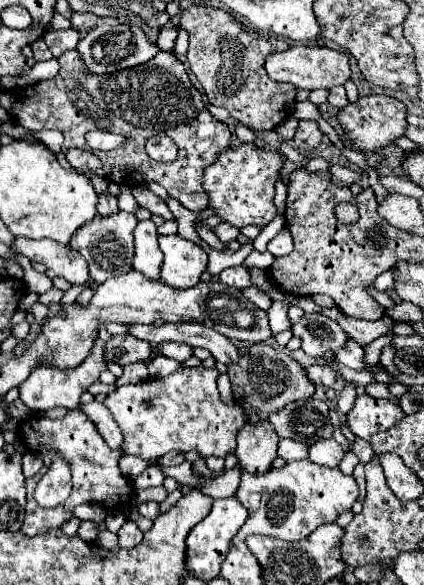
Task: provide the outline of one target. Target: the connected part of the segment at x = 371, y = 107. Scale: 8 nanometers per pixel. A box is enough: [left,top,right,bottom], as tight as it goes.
[339,95,407,151]

